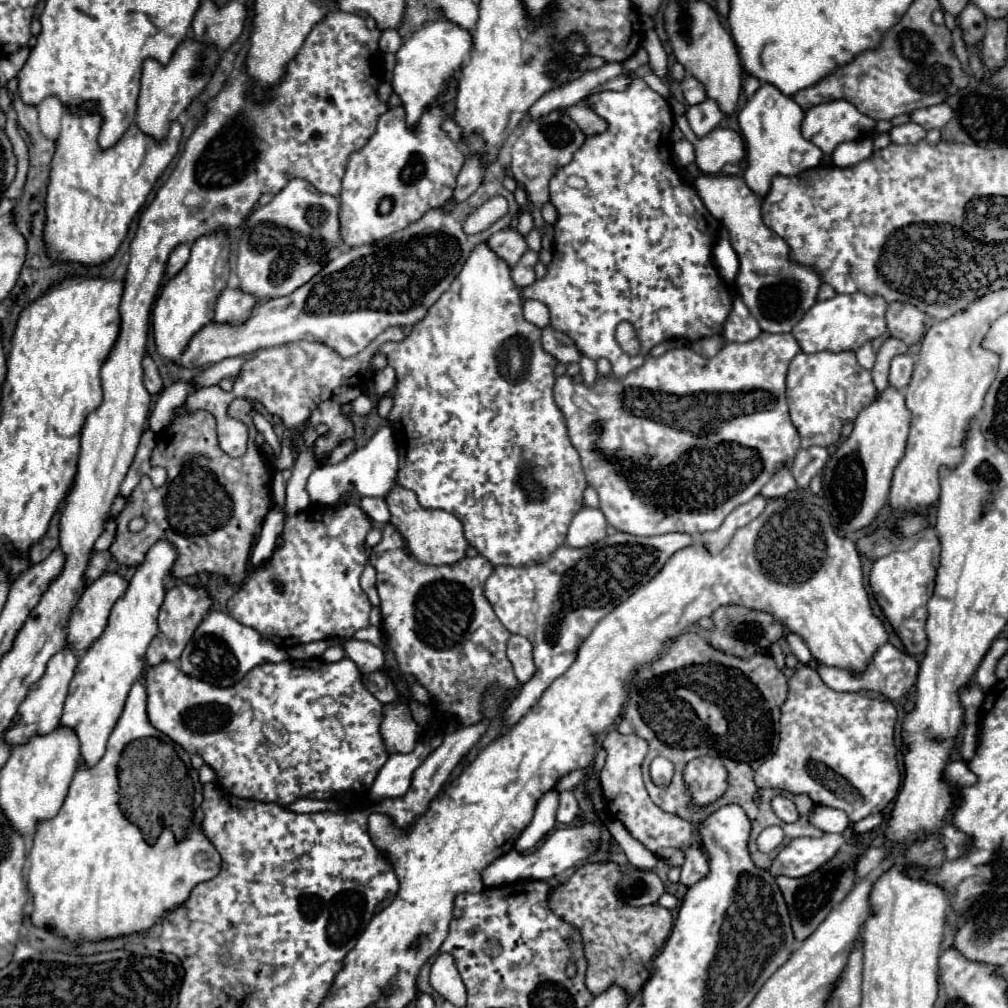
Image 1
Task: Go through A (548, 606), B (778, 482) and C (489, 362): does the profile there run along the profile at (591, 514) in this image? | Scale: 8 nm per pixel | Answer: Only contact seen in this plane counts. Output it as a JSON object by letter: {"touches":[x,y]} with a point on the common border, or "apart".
{"A":{"touches":[589,544]},"B":"apart","C":{"touches":[570,523]}}

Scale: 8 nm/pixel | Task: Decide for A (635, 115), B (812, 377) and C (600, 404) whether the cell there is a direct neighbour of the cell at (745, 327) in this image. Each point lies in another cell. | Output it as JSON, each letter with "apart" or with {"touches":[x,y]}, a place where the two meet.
{"A":{"touches":[728,313]},"B":"apart","C":{"touches":[744,341]}}

